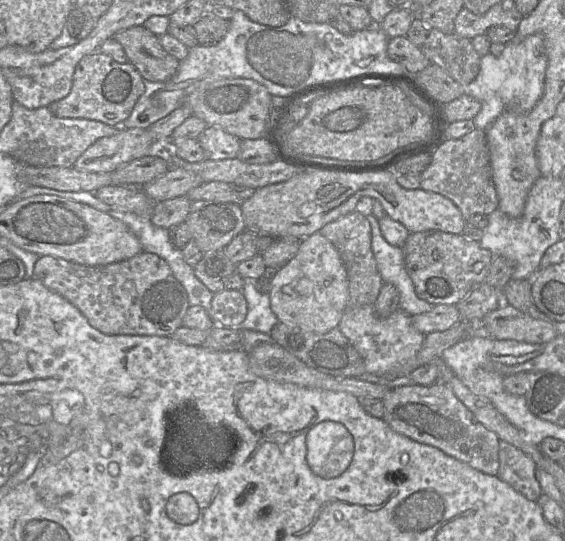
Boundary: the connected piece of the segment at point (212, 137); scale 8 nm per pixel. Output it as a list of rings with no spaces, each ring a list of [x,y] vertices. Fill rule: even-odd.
[[[207,126],[198,136],[198,141],[204,149],[206,159],[237,158],[240,151],[241,139],[217,126]]]

